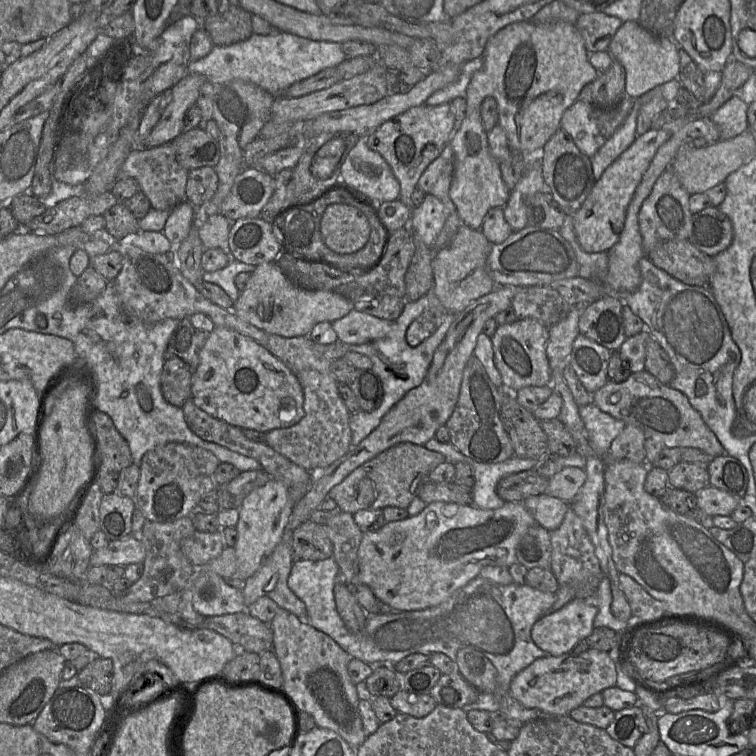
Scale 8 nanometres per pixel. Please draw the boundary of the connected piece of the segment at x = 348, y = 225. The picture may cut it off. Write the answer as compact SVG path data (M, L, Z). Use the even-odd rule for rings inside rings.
M332 204L323 213L321 236L334 252L351 254L362 249L369 240L370 224L354 206Z

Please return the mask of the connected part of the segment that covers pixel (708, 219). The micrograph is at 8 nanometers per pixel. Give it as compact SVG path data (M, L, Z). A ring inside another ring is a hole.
M707 207L692 216L693 227L687 239L701 252L714 257L733 240L731 220L718 207Z

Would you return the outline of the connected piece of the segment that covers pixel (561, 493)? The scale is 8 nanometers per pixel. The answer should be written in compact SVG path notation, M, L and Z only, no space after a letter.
M565 467L549 478L549 485L545 495L561 499L570 503L586 482L587 475L584 469Z

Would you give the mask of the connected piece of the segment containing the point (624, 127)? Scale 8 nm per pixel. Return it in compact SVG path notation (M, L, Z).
M638 104L634 106L623 124L613 133L604 145L589 158L595 180L612 164L635 140L637 129Z

